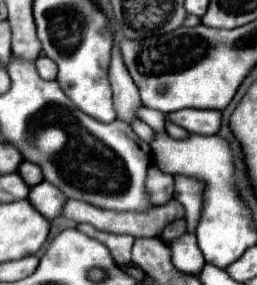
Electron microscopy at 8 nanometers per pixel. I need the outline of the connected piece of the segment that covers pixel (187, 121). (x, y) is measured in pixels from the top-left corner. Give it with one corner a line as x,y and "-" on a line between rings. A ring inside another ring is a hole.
177,110
167,114
167,120
185,128
191,134
215,134
221,126
221,112
217,110

